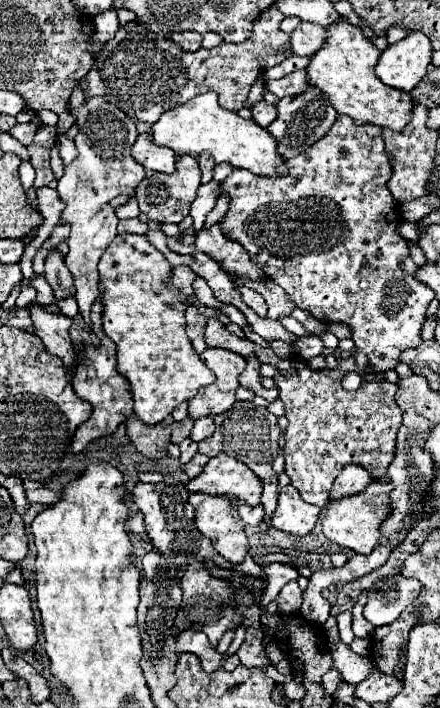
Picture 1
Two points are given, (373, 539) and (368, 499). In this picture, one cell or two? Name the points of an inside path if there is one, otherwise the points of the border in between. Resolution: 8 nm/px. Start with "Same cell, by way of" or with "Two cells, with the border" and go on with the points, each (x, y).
Same cell, by way of (368, 518)

